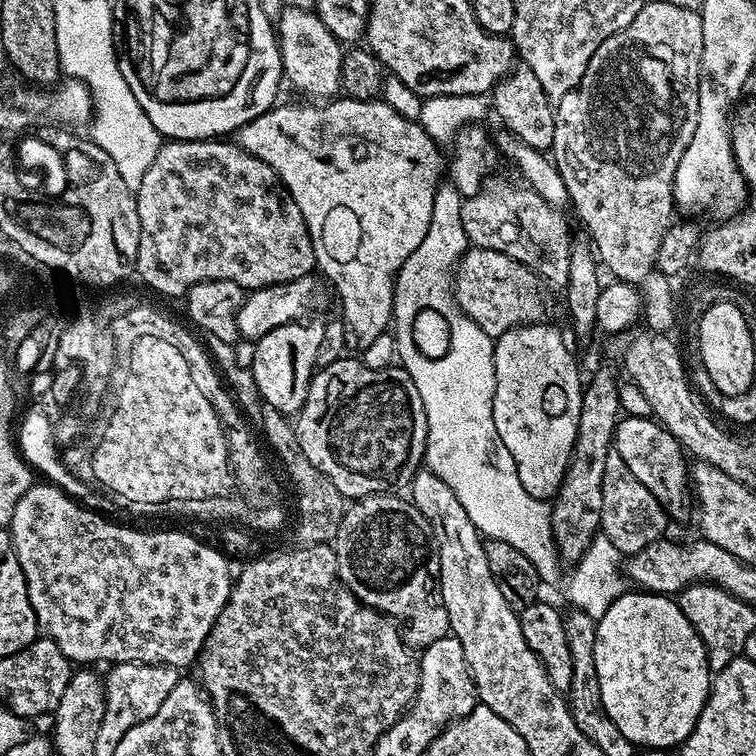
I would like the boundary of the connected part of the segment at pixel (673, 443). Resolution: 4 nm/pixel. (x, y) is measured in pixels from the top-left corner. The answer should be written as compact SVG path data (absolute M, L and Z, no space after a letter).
M625 415L616 426L614 449L622 456L631 473L646 486L646 490L650 490L650 493L654 494L654 498L658 500L673 521L684 520L691 512L693 515L694 493L690 487L690 464L688 460L684 461L686 453L680 443L664 429L663 424L646 416Z

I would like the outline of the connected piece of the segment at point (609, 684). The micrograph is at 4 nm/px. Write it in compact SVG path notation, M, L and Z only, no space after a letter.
M628 590L596 621L594 666L598 674L600 701L606 714L637 749L672 748L684 743L694 730L708 701L712 676L702 638L690 626L686 614L671 595L647 590Z

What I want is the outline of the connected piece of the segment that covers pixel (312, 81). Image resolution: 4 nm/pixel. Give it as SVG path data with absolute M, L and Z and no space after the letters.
M285 7L280 19L275 21L274 31L280 45L280 61L284 76L308 98L332 98L341 91L340 70L344 52L340 41L326 30L315 11L306 8Z

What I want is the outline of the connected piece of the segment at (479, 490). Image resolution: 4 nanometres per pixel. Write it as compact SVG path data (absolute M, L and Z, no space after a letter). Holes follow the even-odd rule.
M442 186L437 189L434 210L430 214L430 230L426 230L426 238L423 244L418 246L414 262L405 263L398 273L399 291L401 288L404 292L416 292L408 298L408 304L412 310L429 308L444 316L444 321L448 324L448 349L444 356L426 358L416 349L411 331L406 330L402 336L403 344L400 348L399 363L410 374L414 386L418 386L418 394L426 410L428 437L424 447L423 463L427 471L442 478L442 482L446 482L446 486L454 490L458 502L462 502L462 510L470 514L470 522L474 522L481 537L498 542L510 542L514 550L521 552L534 565L541 581L548 582L555 578L556 571L562 567L562 561L556 554L556 543L552 538L552 509L545 501L534 498L526 494L526 490L522 490L522 482L518 482L518 470L514 458L510 458L510 450L506 450L506 446L502 446L502 438L498 438L492 413L496 385L494 370L496 350L493 337L488 336L486 330L482 330L482 326L478 326L469 316L460 311L448 285L449 269L447 272L446 269L440 268L440 260L455 262L470 246L468 235L462 226L461 203L461 195L457 193L455 187ZM431 280L436 283L433 288L428 285Z

